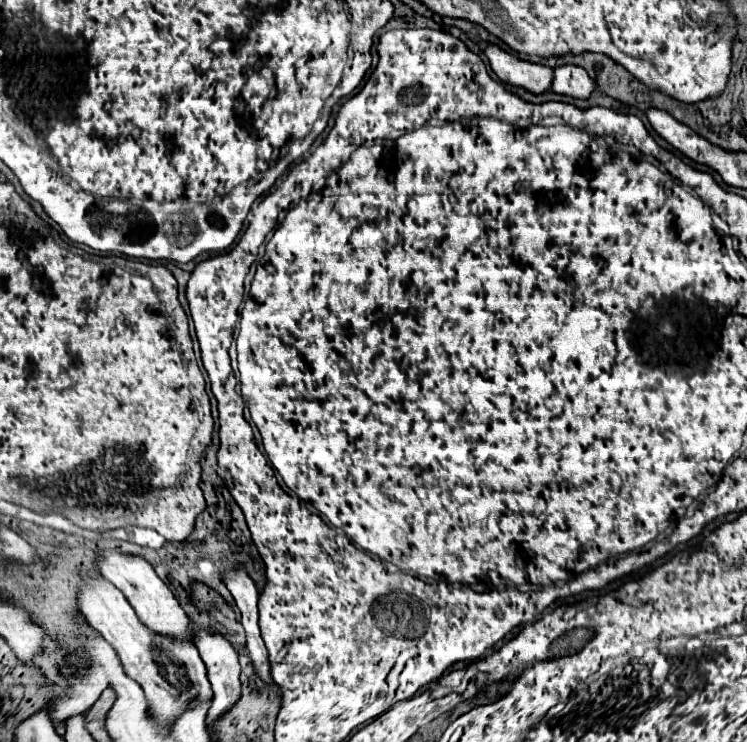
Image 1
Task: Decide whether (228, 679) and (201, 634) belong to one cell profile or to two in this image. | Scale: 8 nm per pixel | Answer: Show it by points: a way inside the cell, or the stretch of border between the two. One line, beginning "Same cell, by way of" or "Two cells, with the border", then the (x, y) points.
Same cell, by way of (224, 672)

